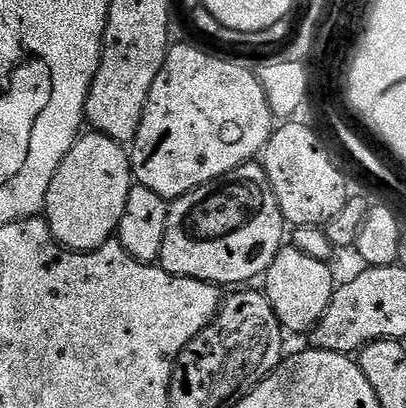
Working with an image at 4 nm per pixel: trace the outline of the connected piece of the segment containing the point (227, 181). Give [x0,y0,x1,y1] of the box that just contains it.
[160,162,288,286]

